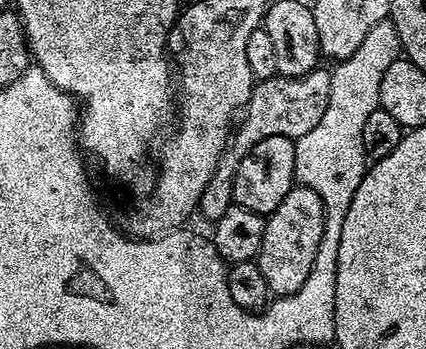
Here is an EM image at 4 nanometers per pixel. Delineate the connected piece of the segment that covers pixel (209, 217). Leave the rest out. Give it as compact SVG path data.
M318 68L303 78L263 78L254 85L245 109L229 135L229 142L219 156L219 164L207 184L203 188L203 196L195 204L189 214L188 233L200 238L212 239L219 220L223 220L223 212L227 212L233 201L233 181L235 172L255 144L259 140L267 140L267 136L287 136L294 140L307 136L319 120L323 120L323 112L327 112L327 100L331 100L331 73L328 69Z

